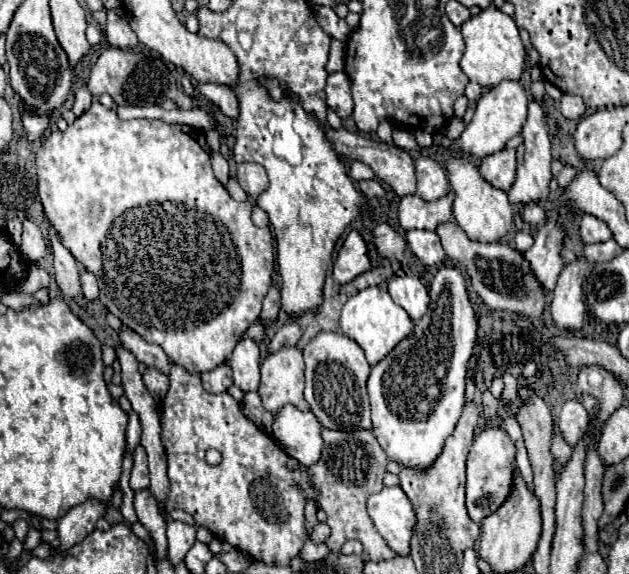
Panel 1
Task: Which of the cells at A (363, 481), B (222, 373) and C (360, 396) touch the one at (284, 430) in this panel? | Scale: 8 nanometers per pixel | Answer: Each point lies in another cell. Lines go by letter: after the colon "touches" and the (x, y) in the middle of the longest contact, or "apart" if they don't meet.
A: touches (322, 450)
B: apart
C: touches (317, 419)

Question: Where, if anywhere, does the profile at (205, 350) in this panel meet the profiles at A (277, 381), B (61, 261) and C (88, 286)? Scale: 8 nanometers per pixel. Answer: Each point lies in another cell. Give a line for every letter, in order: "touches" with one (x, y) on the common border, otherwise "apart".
A: apart
B: touches (64, 245)
C: touches (96, 279)

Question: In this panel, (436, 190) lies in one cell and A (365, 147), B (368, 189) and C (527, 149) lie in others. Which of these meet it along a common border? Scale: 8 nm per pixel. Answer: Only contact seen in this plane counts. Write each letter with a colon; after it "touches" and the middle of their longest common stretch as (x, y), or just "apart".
A: touches (415, 177)
B: apart
C: apart

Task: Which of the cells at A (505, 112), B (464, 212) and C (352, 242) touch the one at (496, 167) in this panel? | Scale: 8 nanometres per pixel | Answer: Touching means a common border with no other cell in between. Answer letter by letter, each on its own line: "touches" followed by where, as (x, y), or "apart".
A: touches (493, 153)
B: touches (490, 183)
C: apart

